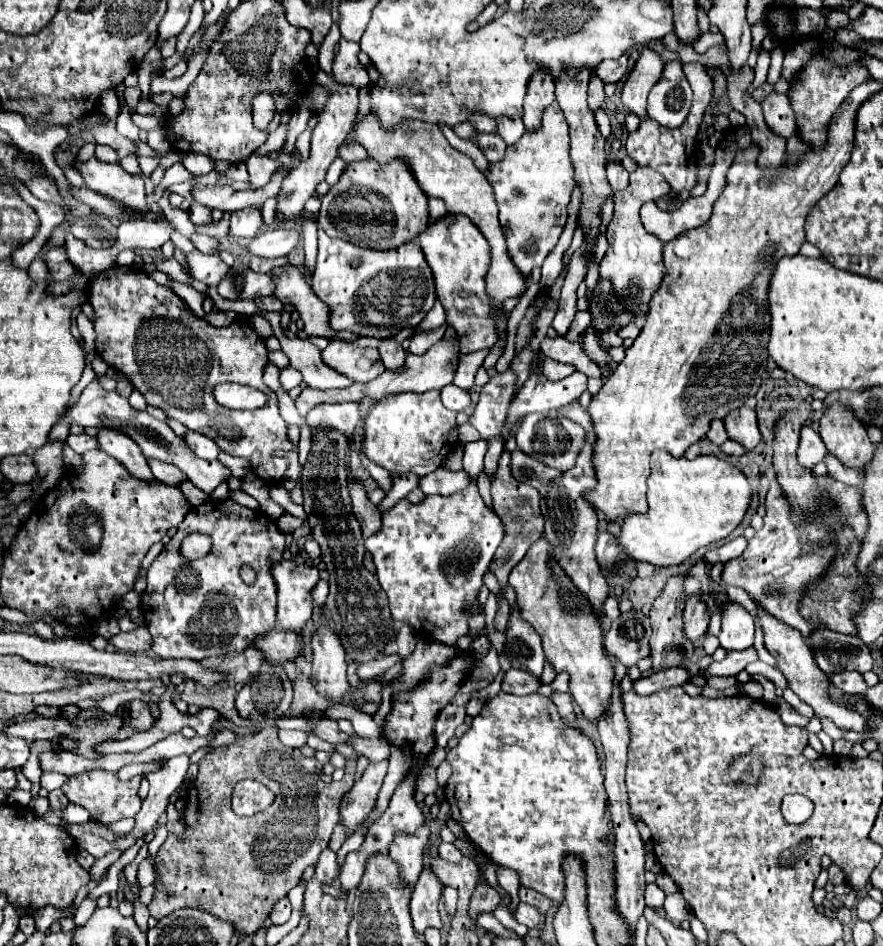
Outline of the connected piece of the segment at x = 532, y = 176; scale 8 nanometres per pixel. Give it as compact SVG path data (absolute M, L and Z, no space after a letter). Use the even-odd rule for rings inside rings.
M549 105L543 111L543 125L539 131L527 131L517 143L507 145L505 157L499 163L491 163L487 167L487 181L495 189L497 205L499 205L499 223L503 227L507 239L507 251L515 267L523 277L529 277L533 267L541 267L545 257L557 245L559 235L567 223L567 205L571 201L571 191L575 187L571 157L569 157L569 127L563 119L563 111L559 105Z

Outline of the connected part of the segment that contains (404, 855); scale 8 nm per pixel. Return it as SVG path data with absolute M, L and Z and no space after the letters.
M421 825L413 835L397 833L389 847L389 857L399 865L399 877L405 887L413 889L423 869L423 849L429 843L429 827Z

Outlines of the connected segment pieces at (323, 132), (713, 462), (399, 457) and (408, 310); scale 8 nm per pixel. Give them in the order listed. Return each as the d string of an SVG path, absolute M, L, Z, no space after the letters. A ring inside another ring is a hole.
M323 69L317 71L315 75L317 83L325 85L329 89L329 97L325 101L323 111L319 113L319 123L313 129L313 137L311 137L311 155L307 159L303 159L299 163L297 169L293 169L279 191L279 205L277 205L277 219L279 221L287 221L287 219L297 219L303 211L305 201L315 193L315 187L325 179L327 167L331 165L331 161L337 157L337 149L339 145L345 141L347 133L353 127L353 121L357 117L357 107L359 107L359 99L357 99L357 89L353 89L353 85L335 85L333 81L333 73L325 73Z
M663 451L651 455L649 511L629 513L621 521L619 545L637 563L675 567L695 551L725 539L745 517L751 501L751 485L745 475L725 459L703 455L693 461L669 457Z
M427 391L427 393L397 393L397 397L385 397L383 401L377 401L371 407L371 413L365 421L365 441L363 451L365 455L381 465L383 469L391 473L417 473L419 477L435 471L443 457L457 445L457 413L451 409L445 409L441 403L439 391Z
M319 229L319 255L311 287L331 307L333 329L349 329L377 339L397 335L403 327L419 325L437 297L433 273L415 241L399 245L399 249L375 251L343 239L331 239L323 229Z

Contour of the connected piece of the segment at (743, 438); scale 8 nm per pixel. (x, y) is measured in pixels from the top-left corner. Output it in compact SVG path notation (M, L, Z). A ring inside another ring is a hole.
M739 407L735 411L731 411L725 417L725 429L731 441L743 445L743 449L749 453L757 447L757 443L761 441L761 433L757 427L757 415L755 409L747 409L747 407Z

